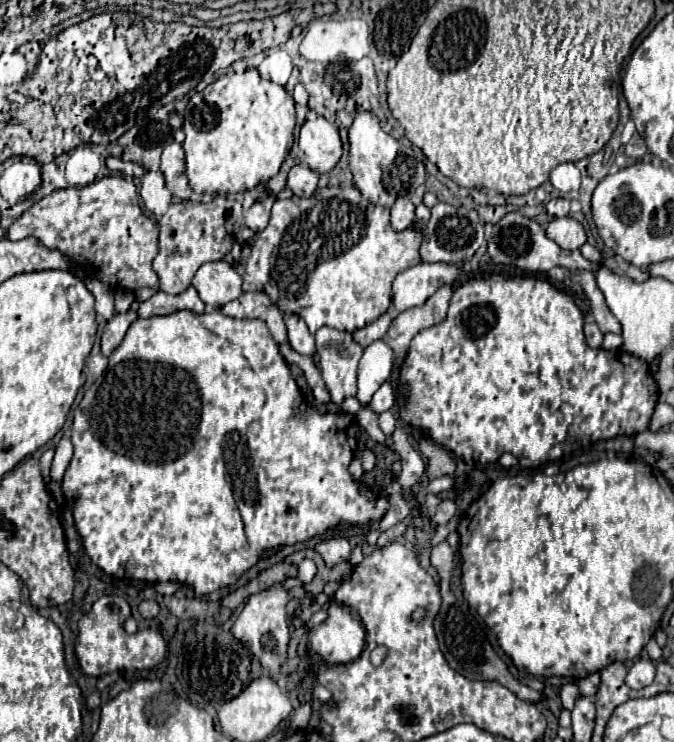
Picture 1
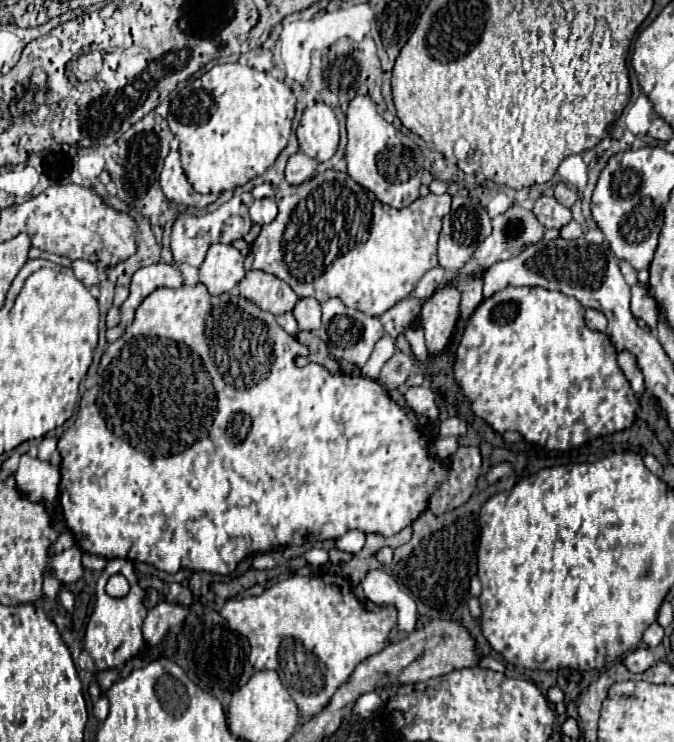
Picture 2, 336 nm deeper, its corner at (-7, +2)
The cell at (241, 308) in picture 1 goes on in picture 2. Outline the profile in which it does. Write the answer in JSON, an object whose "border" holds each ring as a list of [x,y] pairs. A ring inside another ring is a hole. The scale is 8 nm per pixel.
{"border":[[[261,270],[247,272],[245,278],[239,282],[239,292],[257,308],[267,310],[275,316],[291,312],[299,300],[283,280]]]}

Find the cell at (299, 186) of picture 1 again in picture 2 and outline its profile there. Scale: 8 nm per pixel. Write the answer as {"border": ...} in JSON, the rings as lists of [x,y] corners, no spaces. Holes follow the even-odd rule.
{"border":[[[297,152],[287,162],[285,180],[289,184],[303,184],[303,182],[307,182],[313,176],[315,168],[317,168],[317,162],[313,158],[307,158],[307,154]]]}

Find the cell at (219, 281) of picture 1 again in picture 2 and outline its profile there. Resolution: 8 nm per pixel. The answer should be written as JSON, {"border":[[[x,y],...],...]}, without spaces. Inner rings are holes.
{"border":[[[211,244],[205,262],[199,268],[199,280],[207,286],[211,296],[225,294],[237,286],[243,276],[243,254],[227,244]]]}

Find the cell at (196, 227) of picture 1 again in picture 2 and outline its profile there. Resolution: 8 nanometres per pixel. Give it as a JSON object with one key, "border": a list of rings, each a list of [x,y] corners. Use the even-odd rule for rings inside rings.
{"border":[[[237,188],[235,196],[229,202],[221,204],[213,212],[207,212],[207,214],[179,214],[177,220],[173,222],[173,230],[171,230],[171,250],[173,250],[175,262],[199,268],[213,242],[231,244],[233,240],[243,238],[251,230],[251,220],[249,220],[251,202],[253,202],[251,192],[247,192],[245,188]]]}

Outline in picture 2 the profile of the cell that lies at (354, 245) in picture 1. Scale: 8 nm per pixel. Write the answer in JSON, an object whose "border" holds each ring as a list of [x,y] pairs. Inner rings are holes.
{"border":[[[327,170],[299,186],[283,186],[277,190],[275,202],[279,214],[271,224],[261,228],[261,234],[251,244],[245,258],[245,270],[263,270],[287,282],[299,298],[315,298],[321,304],[329,298],[339,298],[345,306],[357,308],[367,316],[381,316],[399,300],[407,298],[423,274],[437,266],[437,236],[441,220],[449,212],[451,196],[429,194],[417,198],[411,206],[395,210],[375,202],[363,186],[351,180],[345,172]]]}

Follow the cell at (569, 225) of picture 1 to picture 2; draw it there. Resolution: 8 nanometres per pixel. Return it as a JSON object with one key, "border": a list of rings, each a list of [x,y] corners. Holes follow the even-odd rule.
{"border":[[[541,196],[537,202],[535,202],[535,208],[533,208],[533,214],[539,218],[539,222],[549,230],[549,228],[563,228],[567,226],[573,216],[571,216],[571,210],[565,208],[563,204],[559,204],[555,198],[547,198],[547,196]]]}

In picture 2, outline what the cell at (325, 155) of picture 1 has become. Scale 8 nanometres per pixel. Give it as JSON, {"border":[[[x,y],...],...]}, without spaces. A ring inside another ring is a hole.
{"border":[[[315,104],[303,112],[297,126],[299,150],[317,162],[329,160],[339,146],[339,122],[325,104]]]}

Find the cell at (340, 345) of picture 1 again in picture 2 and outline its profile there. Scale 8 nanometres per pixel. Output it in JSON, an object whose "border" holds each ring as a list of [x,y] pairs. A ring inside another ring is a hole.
{"border":[[[331,298],[323,304],[323,324],[317,330],[317,334],[327,344],[329,352],[335,360],[343,358],[343,360],[363,368],[363,364],[369,360],[369,356],[373,352],[373,346],[385,334],[385,330],[377,318],[365,316],[363,312],[359,312],[355,308],[347,308],[339,298]]]}

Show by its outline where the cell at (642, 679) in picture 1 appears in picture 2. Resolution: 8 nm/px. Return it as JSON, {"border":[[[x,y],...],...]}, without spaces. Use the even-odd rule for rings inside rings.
{"border":[[[639,646],[637,650],[633,650],[633,652],[627,654],[627,658],[623,660],[623,664],[625,664],[627,670],[631,670],[631,672],[645,672],[645,670],[649,670],[649,668],[655,664],[655,658],[653,658],[651,648]]]}

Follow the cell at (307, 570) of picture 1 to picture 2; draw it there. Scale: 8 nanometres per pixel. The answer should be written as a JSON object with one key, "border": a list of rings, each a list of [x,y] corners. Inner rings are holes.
{"border":[[[311,548],[305,552],[305,560],[311,564],[311,566],[323,566],[329,558],[327,558],[327,552],[323,548]]]}

